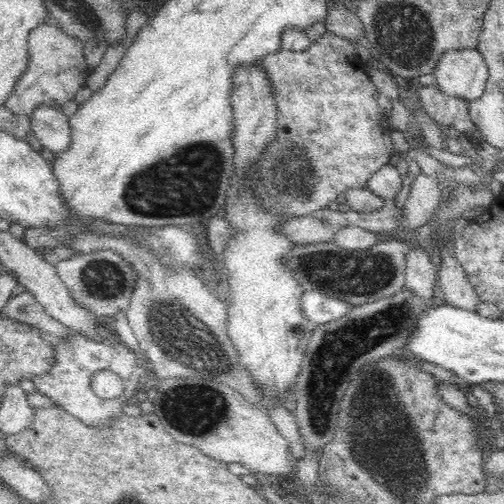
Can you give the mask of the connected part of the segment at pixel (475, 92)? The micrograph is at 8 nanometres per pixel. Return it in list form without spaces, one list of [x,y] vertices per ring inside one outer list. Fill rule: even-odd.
[[[476,49],[448,50],[438,60],[434,74],[444,94],[467,101],[478,100],[489,80],[486,61]]]

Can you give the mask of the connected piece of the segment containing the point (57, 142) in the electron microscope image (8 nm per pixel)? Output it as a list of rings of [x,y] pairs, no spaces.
[[[38,106],[30,118],[30,128],[42,147],[55,156],[63,154],[72,145],[69,116],[51,106]]]

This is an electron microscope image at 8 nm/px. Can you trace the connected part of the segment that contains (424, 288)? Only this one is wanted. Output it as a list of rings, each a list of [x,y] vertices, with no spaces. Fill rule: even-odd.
[[[412,246],[406,254],[405,288],[420,298],[432,298],[437,286],[438,268],[430,261],[428,249]]]

